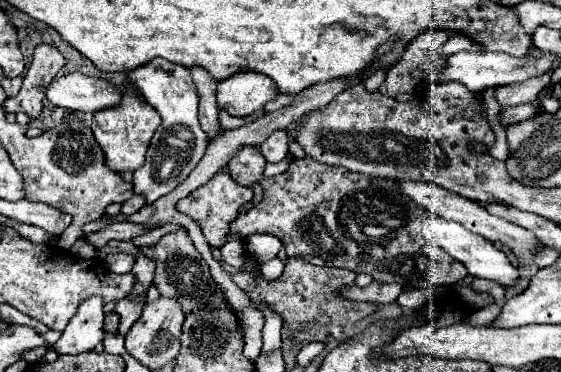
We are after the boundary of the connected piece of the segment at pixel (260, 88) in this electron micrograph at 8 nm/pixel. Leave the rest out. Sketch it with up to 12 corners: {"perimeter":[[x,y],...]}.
{"perimeter":[[261,73],[217,85],[217,105],[233,117],[257,113],[277,95]]}

